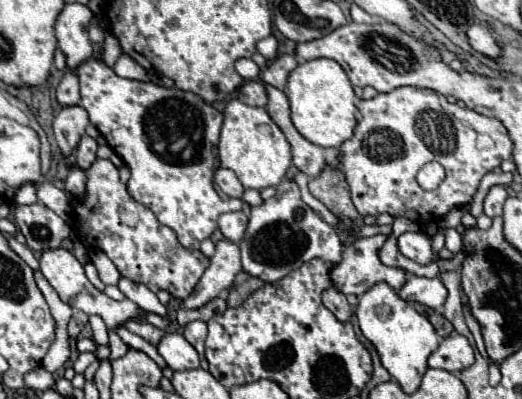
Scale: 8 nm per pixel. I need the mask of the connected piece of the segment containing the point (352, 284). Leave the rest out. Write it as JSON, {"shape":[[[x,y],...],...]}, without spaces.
{"shape":[[[378,234],[373,238],[359,238],[355,240],[353,244],[347,244],[343,248],[343,260],[341,264],[337,264],[333,270],[331,270],[331,278],[333,278],[333,284],[343,292],[343,294],[355,294],[355,296],[361,296],[363,292],[367,292],[371,286],[375,286],[377,282],[389,282],[391,288],[395,290],[401,290],[401,286],[407,282],[407,272],[401,270],[401,268],[393,268],[393,266],[385,266],[381,260],[379,260],[379,250],[385,243],[388,236]]]}

